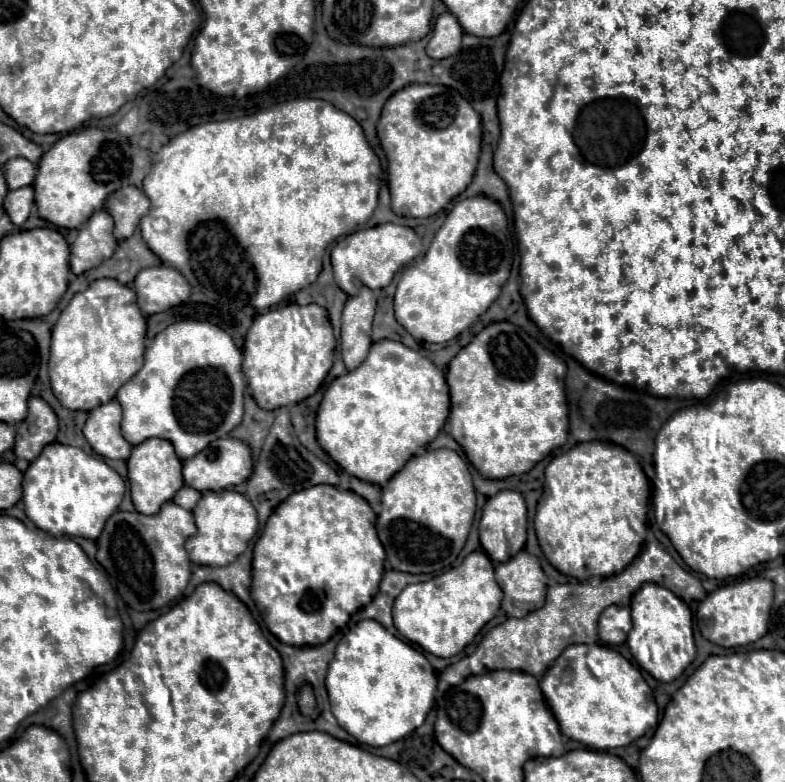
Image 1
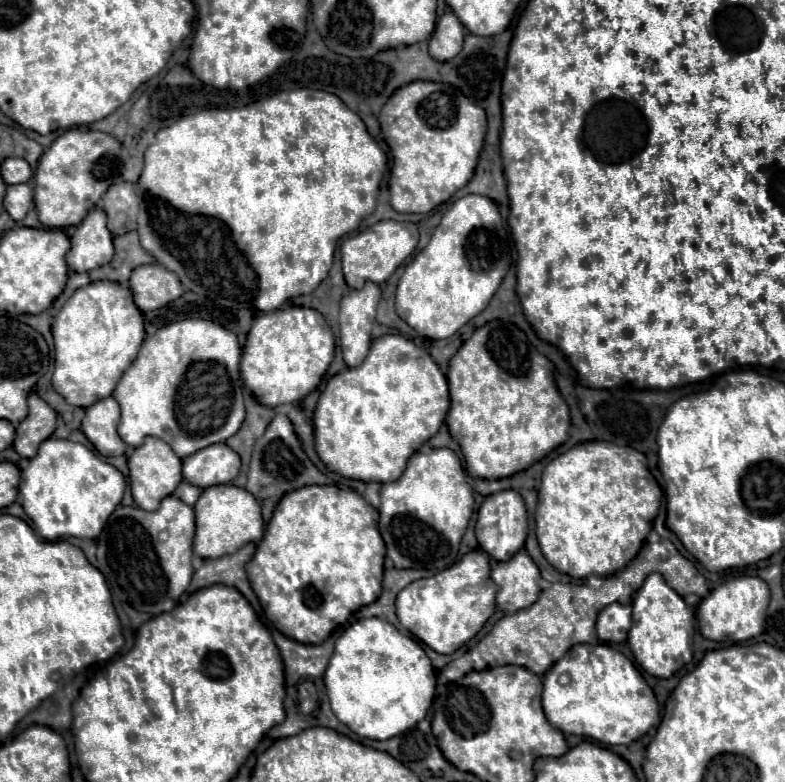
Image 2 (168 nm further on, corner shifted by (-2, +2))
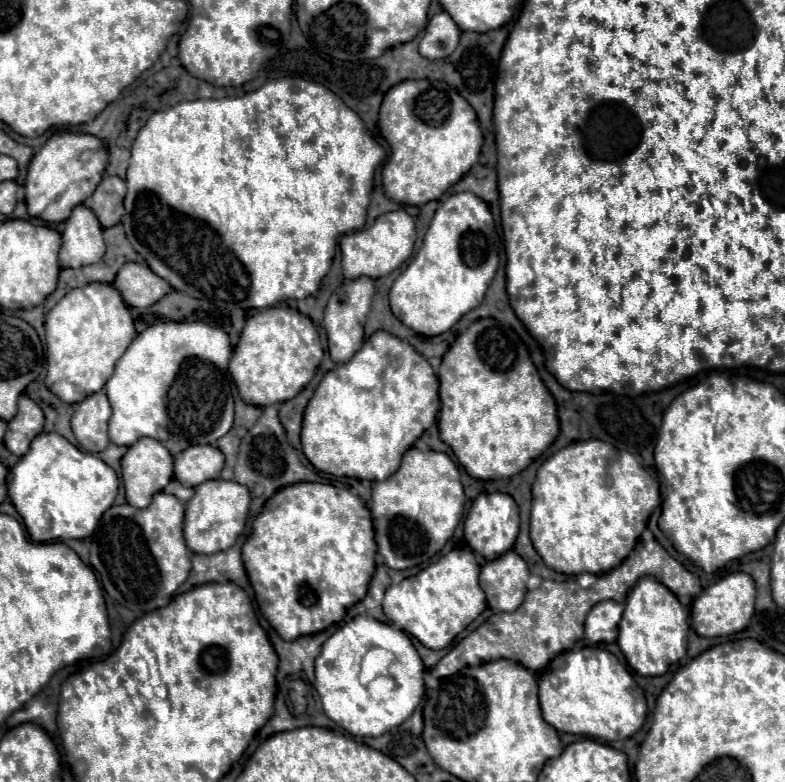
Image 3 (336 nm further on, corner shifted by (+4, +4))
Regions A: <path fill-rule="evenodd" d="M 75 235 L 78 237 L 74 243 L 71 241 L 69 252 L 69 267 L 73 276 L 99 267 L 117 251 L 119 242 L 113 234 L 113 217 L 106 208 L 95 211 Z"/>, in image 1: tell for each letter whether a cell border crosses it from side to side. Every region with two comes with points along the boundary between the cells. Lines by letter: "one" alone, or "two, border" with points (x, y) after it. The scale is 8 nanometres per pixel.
A: one

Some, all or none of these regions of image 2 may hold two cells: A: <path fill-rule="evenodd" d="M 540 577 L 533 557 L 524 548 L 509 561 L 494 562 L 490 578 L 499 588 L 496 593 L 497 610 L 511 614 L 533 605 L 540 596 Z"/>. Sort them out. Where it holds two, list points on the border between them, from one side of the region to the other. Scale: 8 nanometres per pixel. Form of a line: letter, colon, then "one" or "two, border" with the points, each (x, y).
A: one

